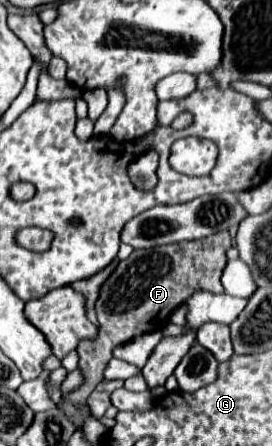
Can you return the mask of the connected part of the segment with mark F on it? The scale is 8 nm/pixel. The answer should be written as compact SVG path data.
M219 231L195 241L181 241L153 249L135 249L127 259L119 261L115 271L101 285L99 297L95 301L95 311L99 319L99 337L95 341L81 341L77 347L79 371L83 373L83 383L75 391L63 395L63 401L59 403L59 409L63 411L63 415L69 417L75 429L81 429L85 417L89 415L87 397L103 379L103 369L111 359L111 351L117 345L151 331L161 331L165 323L169 323L171 313L183 301L187 301L187 297L195 289L207 289L213 293L223 291L219 279L227 263L225 251L229 247L231 247L229 231Z

